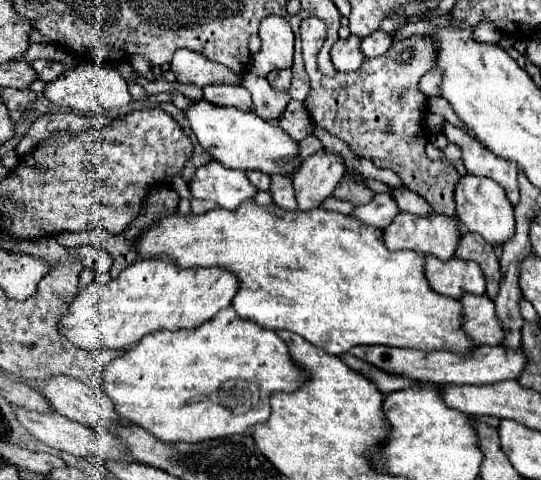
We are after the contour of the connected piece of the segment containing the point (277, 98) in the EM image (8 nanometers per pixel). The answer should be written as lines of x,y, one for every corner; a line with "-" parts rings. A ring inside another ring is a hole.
248,73
244,79
244,87
252,93
254,99
254,113
262,119
280,119
286,105
292,101
292,97
280,91
274,91
266,77
258,77
254,73

